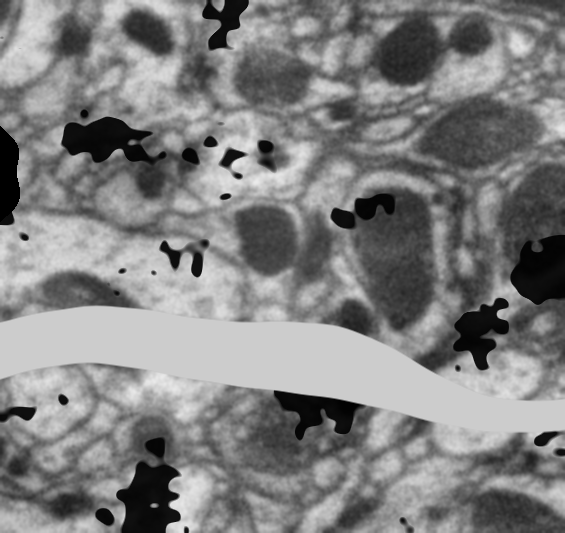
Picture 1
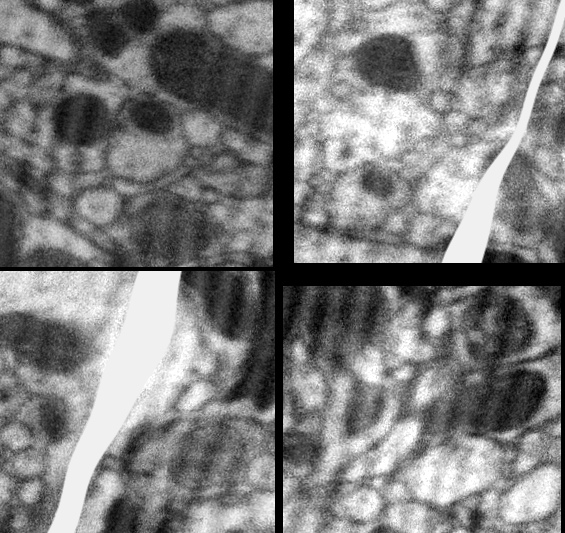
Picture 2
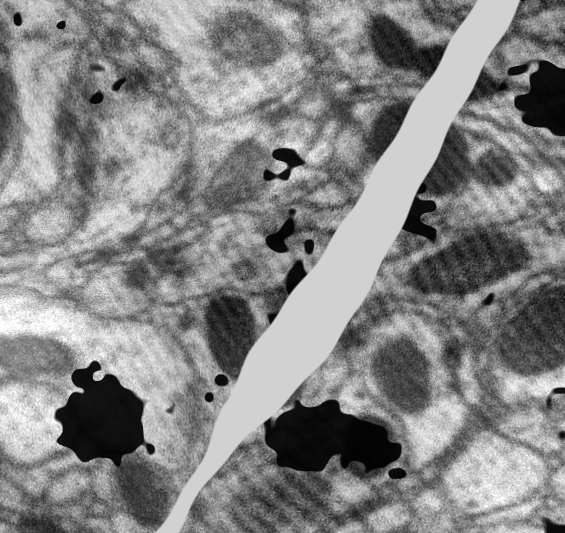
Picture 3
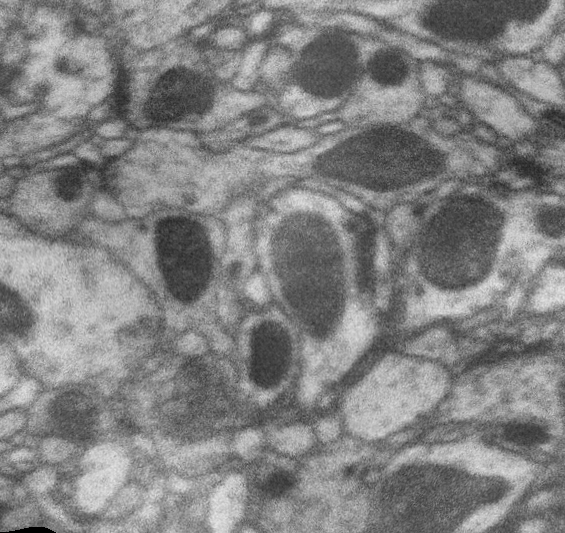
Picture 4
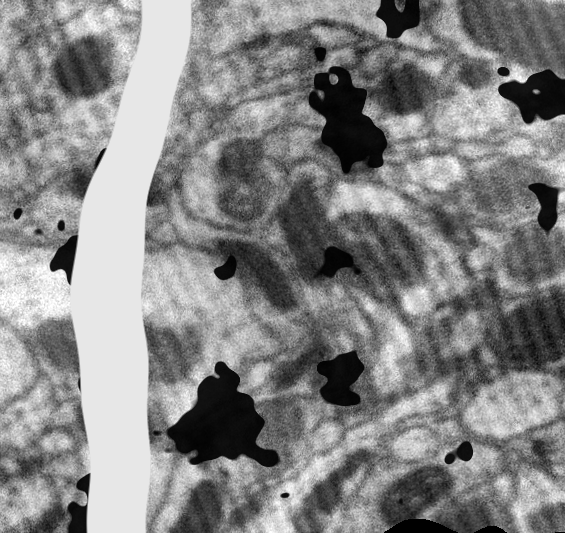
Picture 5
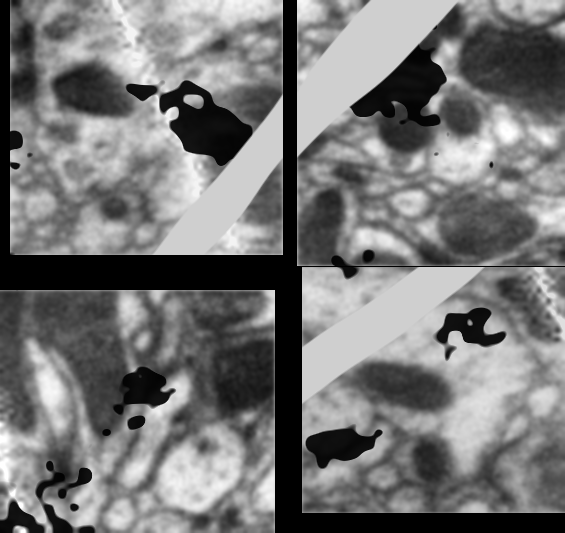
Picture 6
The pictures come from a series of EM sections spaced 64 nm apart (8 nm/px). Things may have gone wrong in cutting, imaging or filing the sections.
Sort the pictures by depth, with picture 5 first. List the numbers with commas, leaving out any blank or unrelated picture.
5, 2, 6, 1, 4, 3

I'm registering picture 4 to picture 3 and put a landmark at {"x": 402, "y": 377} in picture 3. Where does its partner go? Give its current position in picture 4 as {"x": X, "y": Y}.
{"x": 312, "y": 270}

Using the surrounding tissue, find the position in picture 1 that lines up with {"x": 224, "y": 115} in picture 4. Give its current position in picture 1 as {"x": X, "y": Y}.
{"x": 312, "y": 104}

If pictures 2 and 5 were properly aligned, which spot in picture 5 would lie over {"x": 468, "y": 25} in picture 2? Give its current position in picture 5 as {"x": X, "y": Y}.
{"x": 204, "y": 23}

